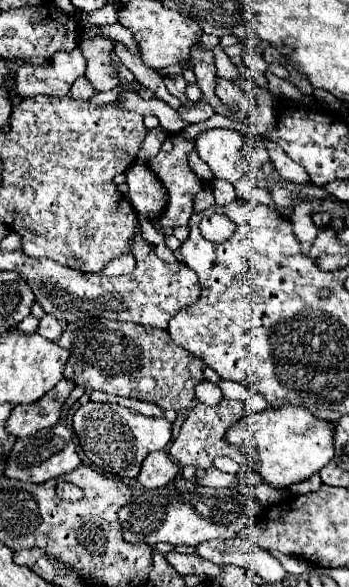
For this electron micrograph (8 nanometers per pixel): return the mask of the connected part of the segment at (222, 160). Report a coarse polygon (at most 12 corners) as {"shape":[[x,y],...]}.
{"shape":[[208,129],[196,151],[216,179],[236,183],[260,171],[242,157],[244,137],[234,129]]}

